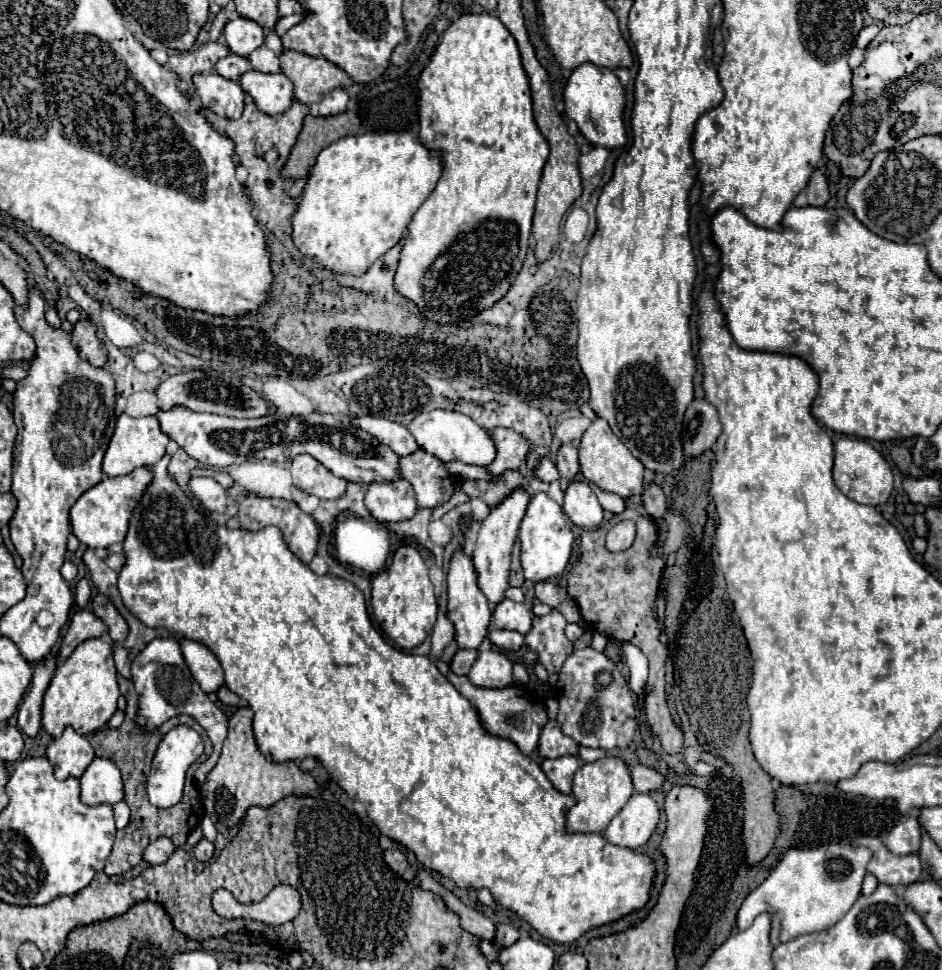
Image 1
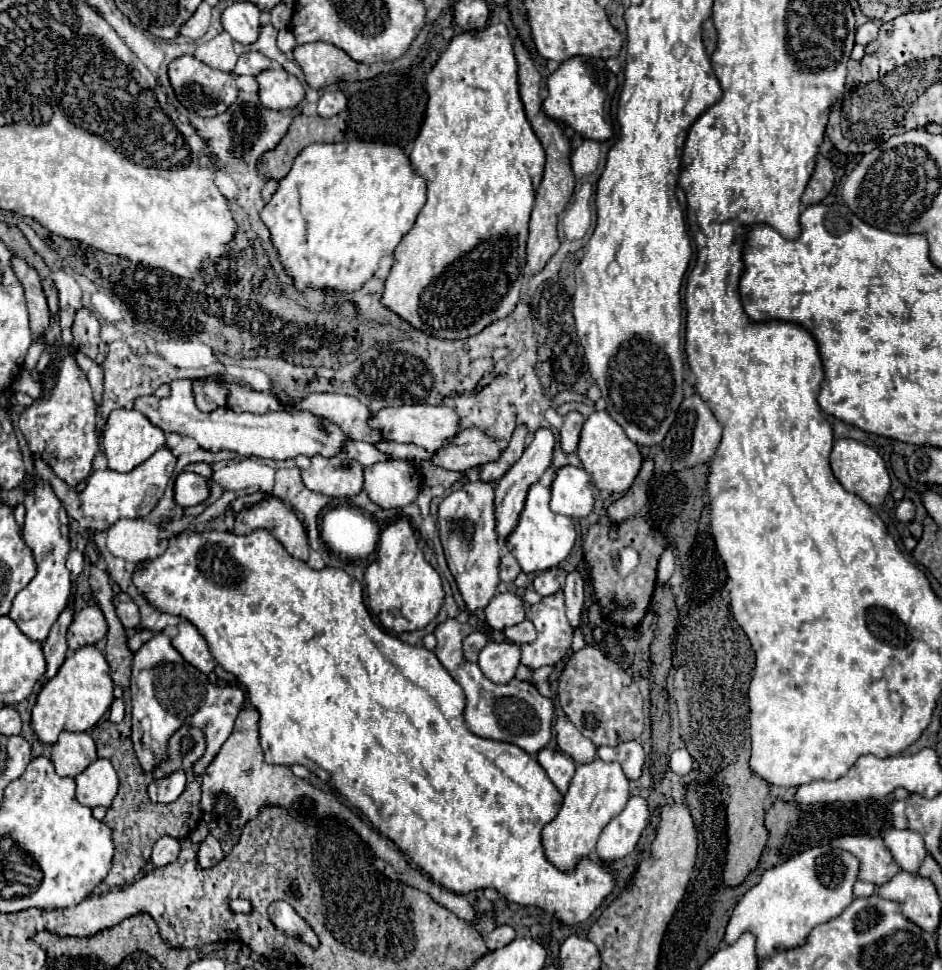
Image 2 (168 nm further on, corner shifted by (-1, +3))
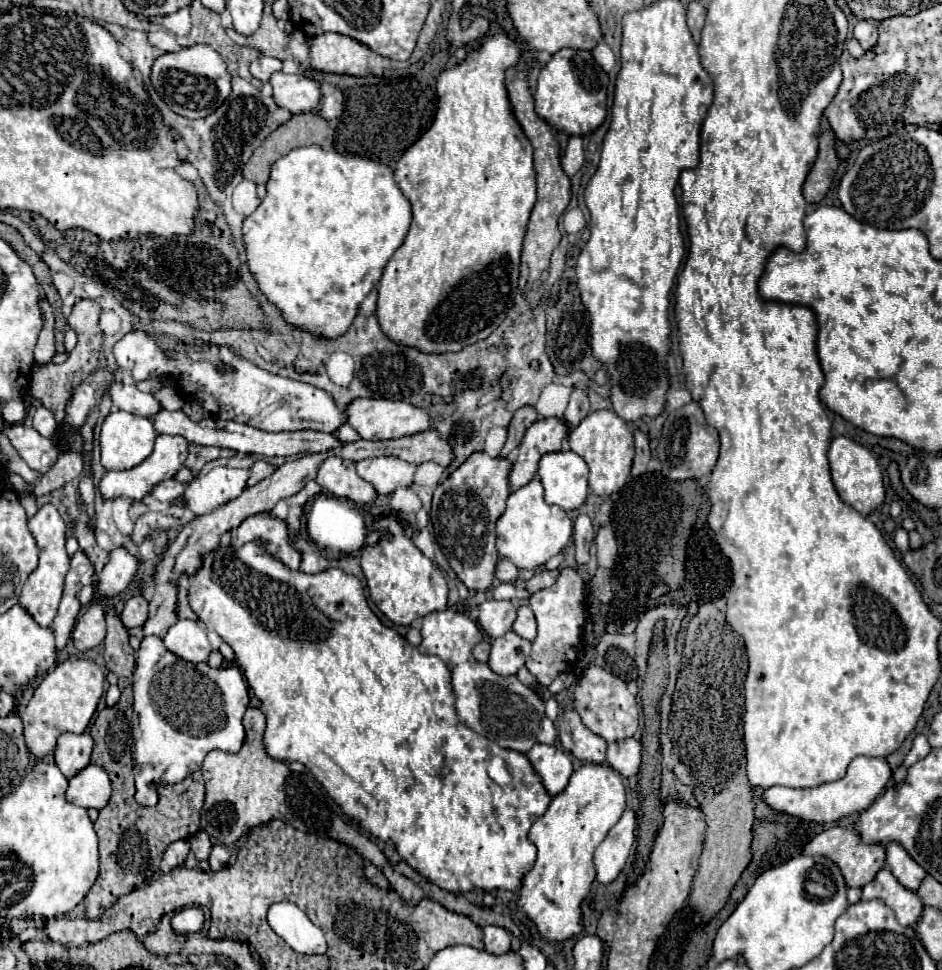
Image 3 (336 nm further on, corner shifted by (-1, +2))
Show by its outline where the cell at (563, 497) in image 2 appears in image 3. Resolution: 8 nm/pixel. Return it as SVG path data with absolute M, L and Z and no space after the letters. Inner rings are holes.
M568 452L544 454L538 462L538 476L544 486L544 500L564 510L578 510L588 496L588 464Z

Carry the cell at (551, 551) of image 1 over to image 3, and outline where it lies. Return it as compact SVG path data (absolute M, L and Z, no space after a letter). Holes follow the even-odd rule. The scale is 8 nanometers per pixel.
M534 478L526 486L510 492L506 510L496 522L496 534L496 548L502 558L508 558L520 570L536 570L570 542L572 520L560 506L550 506L544 502L544 488L540 480Z

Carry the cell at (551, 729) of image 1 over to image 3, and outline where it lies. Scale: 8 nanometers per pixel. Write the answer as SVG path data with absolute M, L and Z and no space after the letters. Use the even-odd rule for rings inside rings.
M566 710L558 718L558 732L564 750L572 752L584 762L602 764L606 760L606 742L598 734L592 734L576 710Z

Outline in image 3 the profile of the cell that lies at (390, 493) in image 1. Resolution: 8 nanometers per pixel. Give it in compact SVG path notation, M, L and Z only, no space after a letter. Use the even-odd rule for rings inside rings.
M378 456L356 462L358 476L370 482L378 494L390 494L396 488L410 486L414 480L414 470L416 466L394 456Z

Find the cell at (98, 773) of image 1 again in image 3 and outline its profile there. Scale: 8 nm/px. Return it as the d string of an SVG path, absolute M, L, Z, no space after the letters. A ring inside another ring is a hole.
M86 766L76 778L68 782L68 792L66 798L68 802L82 806L82 808L104 808L110 800L110 778L104 768L100 766Z

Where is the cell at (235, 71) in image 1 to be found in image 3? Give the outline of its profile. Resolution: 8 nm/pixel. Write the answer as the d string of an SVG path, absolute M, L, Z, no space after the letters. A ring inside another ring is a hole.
M260 56L260 58L256 58L256 60L250 64L252 76L258 78L258 80L262 80L262 82L268 82L270 76L272 76L274 72L278 72L278 70L282 70L282 60L272 58L272 56Z

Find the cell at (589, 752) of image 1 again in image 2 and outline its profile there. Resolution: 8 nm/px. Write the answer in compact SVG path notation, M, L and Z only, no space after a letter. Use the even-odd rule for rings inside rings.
M638 741L620 743L616 747L602 745L602 747L598 747L596 755L602 761L618 761L628 779L640 779L640 775L642 775L646 755L644 755L644 749L642 749L642 745Z

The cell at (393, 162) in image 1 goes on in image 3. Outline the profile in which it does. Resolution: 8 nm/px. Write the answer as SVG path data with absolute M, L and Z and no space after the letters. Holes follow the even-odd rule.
M320 146L294 148L286 156L278 158L272 164L270 178L266 182L266 196L264 196L262 204L242 224L242 238L244 238L244 246L246 246L246 264L248 264L248 270L252 272L254 280L258 284L258 290L282 312L284 322L288 322L290 326L300 328L304 332L310 332L314 336L320 336L324 340L332 340L332 338L338 338L338 336L348 332L350 324L354 322L354 318L358 314L358 308L360 308L362 300L370 294L372 288L376 288L376 284L378 284L378 280L384 272L386 262L392 258L396 248L404 242L406 232L410 228L410 222L412 222L410 202L406 200L402 190L396 186L394 174L388 166L380 164L378 160L370 160L370 158L362 158L362 156L326 152Z

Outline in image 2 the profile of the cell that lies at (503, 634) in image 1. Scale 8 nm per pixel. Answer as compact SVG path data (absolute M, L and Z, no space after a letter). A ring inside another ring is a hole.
M526 619L526 621L522 621L520 625L506 627L502 633L504 633L512 643L518 643L518 645L522 645L522 643L532 643L532 641L536 639L534 625L532 625L528 619Z

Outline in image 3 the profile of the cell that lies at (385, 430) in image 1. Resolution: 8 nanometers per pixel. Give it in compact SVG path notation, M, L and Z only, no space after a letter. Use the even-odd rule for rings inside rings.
M132 330L114 344L114 358L120 368L130 370L136 382L166 376L176 384L180 396L184 392L186 402L198 402L206 412L216 418L234 420L264 432L334 432L340 424L346 422L346 410L338 408L332 396L328 396L324 390L308 386L306 382L296 382L266 372L254 362L238 356L230 346L202 346L200 342L194 342L176 344L174 350L176 352L168 356L168 352L156 342L154 336Z

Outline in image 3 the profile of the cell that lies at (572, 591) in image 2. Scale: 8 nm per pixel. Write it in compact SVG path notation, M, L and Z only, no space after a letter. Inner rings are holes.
M580 514L574 522L574 546L576 546L576 562L578 564L588 562L588 552L590 552L594 536L596 536L596 530L592 526L590 516Z

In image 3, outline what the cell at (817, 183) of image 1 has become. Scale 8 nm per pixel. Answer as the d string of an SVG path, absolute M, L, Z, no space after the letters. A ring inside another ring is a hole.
M828 130L828 132L822 132L818 136L818 140L820 140L820 150L818 150L816 162L810 168L808 178L802 186L804 198L810 204L816 204L826 196L826 192L828 192L832 180L834 180L836 168L838 168L838 156L836 156L836 150L834 150L836 134L832 130Z

